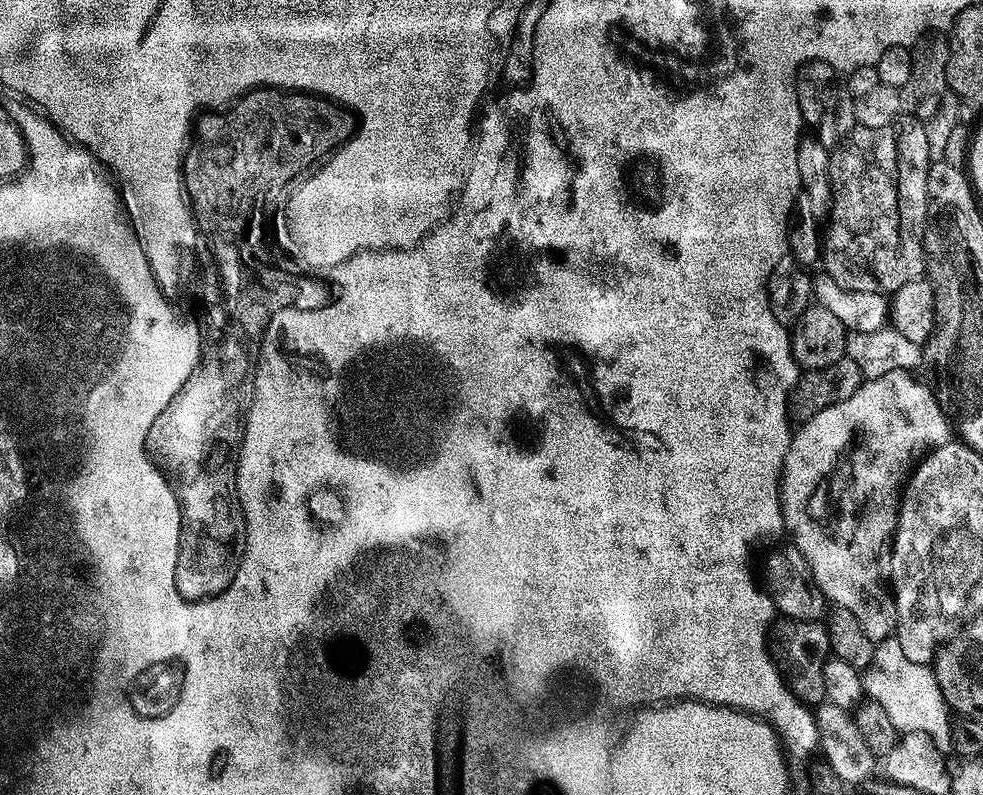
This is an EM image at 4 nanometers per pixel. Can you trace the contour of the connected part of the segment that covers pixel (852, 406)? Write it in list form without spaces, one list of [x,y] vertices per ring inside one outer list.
[[[891,372],[882,374],[882,378],[865,379],[860,388],[854,390],[854,394],[850,394],[850,398],[846,398],[843,402],[834,402],[834,406],[826,406],[826,410],[818,410],[818,414],[814,414],[814,418],[803,421],[793,431],[790,450],[786,454],[784,469],[780,475],[780,505],[787,535],[792,535],[793,542],[791,543],[797,551],[804,555],[809,564],[809,570],[812,571],[813,582],[823,592],[827,601],[842,610],[850,610],[850,614],[854,614],[854,618],[858,618],[858,622],[862,622],[862,630],[866,630],[866,634],[873,642],[889,639],[896,630],[896,597],[886,583],[886,561],[890,555],[892,538],[896,535],[896,519],[900,517],[902,489],[907,484],[909,475],[916,465],[932,449],[949,443],[954,436],[954,431],[947,417],[944,416],[943,410],[940,409],[931,387],[924,380],[923,384],[914,377],[912,372]]]

